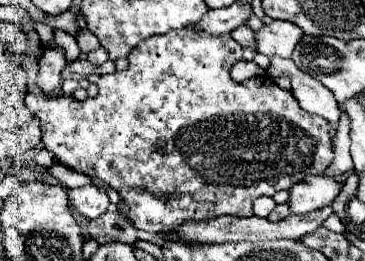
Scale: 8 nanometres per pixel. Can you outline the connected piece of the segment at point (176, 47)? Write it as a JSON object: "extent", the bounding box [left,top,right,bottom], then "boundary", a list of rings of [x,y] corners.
{"extent":[22,28,334,232],"boundary":[[[180,28],[176,32],[168,32],[168,34],[162,34],[162,36],[152,36],[152,38],[136,44],[136,48],[132,48],[132,52],[128,54],[128,68],[124,72],[114,72],[114,74],[100,76],[98,96],[96,98],[86,98],[84,102],[78,102],[78,100],[68,98],[68,96],[48,98],[48,96],[40,94],[40,90],[34,86],[34,80],[36,80],[36,74],[38,74],[38,62],[28,52],[24,52],[22,54],[22,64],[24,64],[24,70],[28,72],[26,104],[34,112],[34,116],[40,120],[42,144],[48,152],[54,154],[54,160],[58,164],[74,170],[74,172],[86,174],[90,178],[98,178],[98,180],[106,182],[110,188],[114,188],[120,194],[122,202],[126,202],[126,206],[128,206],[128,220],[132,220],[132,224],[136,224],[138,230],[166,232],[168,228],[178,228],[178,224],[184,224],[188,220],[202,222],[202,220],[216,218],[216,216],[248,218],[248,216],[252,216],[252,200],[256,200],[258,196],[274,196],[280,190],[288,190],[296,182],[300,182],[304,176],[324,174],[324,170],[334,160],[334,152],[332,152],[328,122],[324,118],[316,116],[316,114],[304,112],[298,106],[298,102],[296,102],[296,98],[292,96],[290,90],[278,88],[272,82],[270,76],[246,78],[244,82],[234,82],[230,78],[230,68],[242,59],[242,51],[242,46],[230,34],[204,36],[204,34],[196,34],[188,28]]]}

